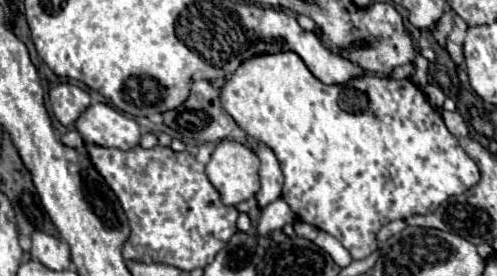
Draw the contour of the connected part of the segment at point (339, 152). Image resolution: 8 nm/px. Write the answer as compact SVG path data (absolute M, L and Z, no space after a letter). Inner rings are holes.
M288 51L254 57L240 65L226 81L220 101L240 129L268 145L278 157L284 173L282 197L294 215L300 221L336 237L348 249L352 259L366 259L376 249L374 241L382 225L396 219L408 219L412 215L434 213L446 197L464 193L476 185L480 181L480 169L456 143L456 137L446 129L442 115L432 109L424 91L420 91L420 87L412 81L362 75L347 86L342 89L340 85L324 85L308 71L296 53ZM338 97L342 107L354 107L356 113L344 111L338 105Z

